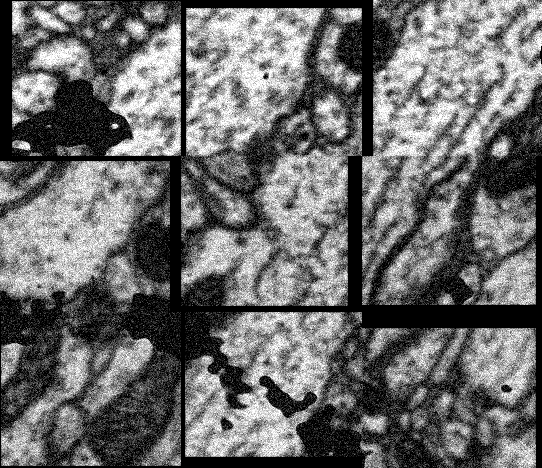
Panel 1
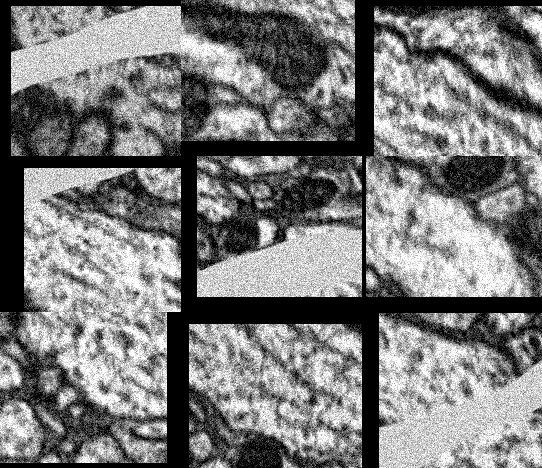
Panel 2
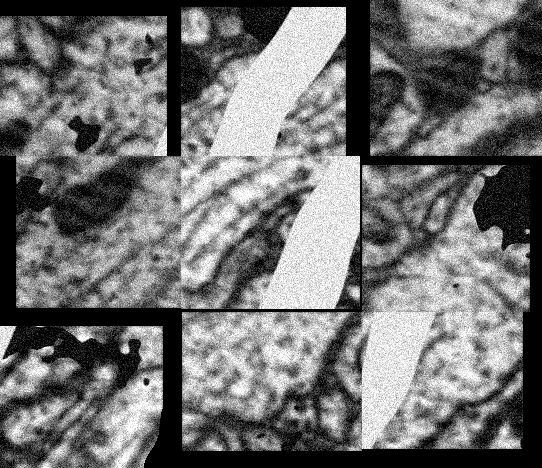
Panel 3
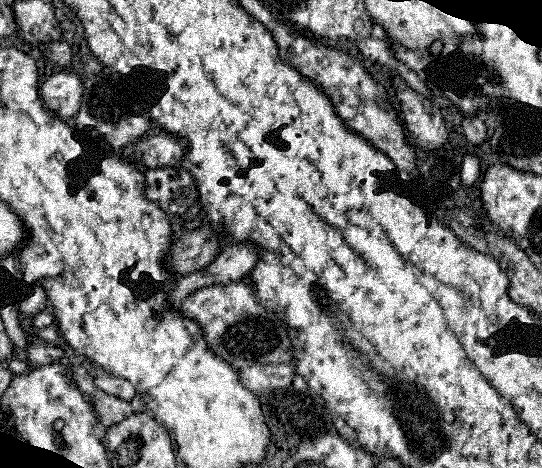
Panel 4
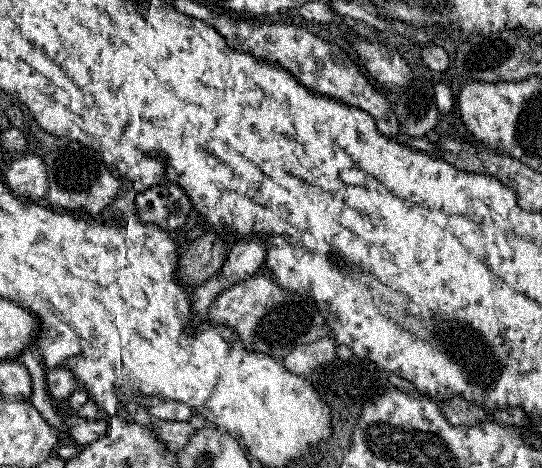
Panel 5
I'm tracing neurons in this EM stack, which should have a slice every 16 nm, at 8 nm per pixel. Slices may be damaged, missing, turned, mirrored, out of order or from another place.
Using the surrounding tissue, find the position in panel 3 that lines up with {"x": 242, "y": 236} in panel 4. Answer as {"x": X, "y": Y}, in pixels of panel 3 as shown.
{"x": 65, "y": 52}

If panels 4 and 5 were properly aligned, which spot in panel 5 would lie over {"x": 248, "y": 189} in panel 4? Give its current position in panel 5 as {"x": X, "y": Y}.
{"x": 238, "y": 183}

